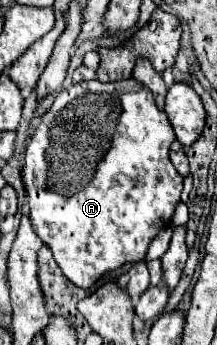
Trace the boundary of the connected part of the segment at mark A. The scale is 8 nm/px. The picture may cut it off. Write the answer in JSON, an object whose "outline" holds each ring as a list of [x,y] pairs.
{"outline":[[[135,78],[129,80],[117,80],[117,82],[99,82],[99,80],[89,80],[89,82],[79,82],[73,84],[67,90],[61,90],[55,96],[53,106],[41,116],[41,122],[35,130],[35,134],[31,136],[27,150],[25,150],[25,168],[23,168],[23,184],[25,190],[29,194],[29,208],[31,208],[31,222],[33,222],[33,230],[35,234],[43,240],[43,244],[47,244],[53,252],[55,262],[59,264],[59,268],[63,270],[65,278],[69,282],[73,282],[79,288],[91,288],[105,272],[121,268],[123,264],[135,264],[145,260],[147,256],[147,248],[151,244],[151,240],[165,228],[171,224],[175,206],[179,202],[181,196],[181,188],[183,188],[183,176],[177,174],[177,170],[173,170],[173,164],[169,162],[169,146],[175,140],[175,132],[167,120],[167,114],[163,110],[157,108],[153,92],[149,88],[145,88],[141,82],[137,82]]]}

